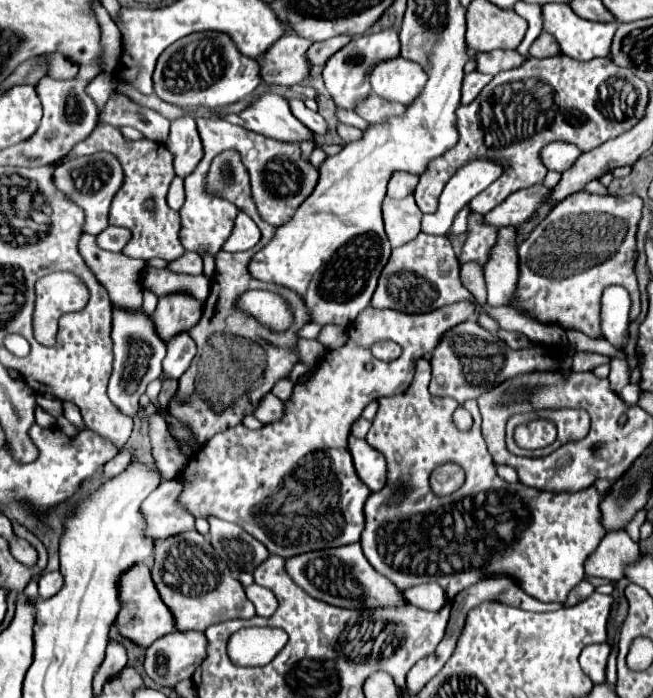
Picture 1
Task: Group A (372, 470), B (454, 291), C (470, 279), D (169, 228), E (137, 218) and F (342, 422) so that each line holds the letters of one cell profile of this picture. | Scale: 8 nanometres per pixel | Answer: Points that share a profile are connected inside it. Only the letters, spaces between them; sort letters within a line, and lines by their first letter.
A
B
C
D E
F

